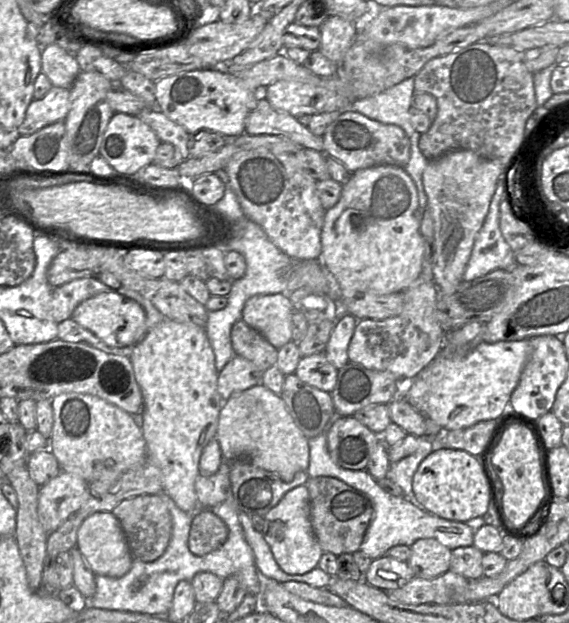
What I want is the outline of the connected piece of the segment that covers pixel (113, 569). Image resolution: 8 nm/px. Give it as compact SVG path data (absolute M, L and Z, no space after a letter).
M96 512L87 517L78 529L76 547L95 575L121 578L133 563L123 529L112 512Z

